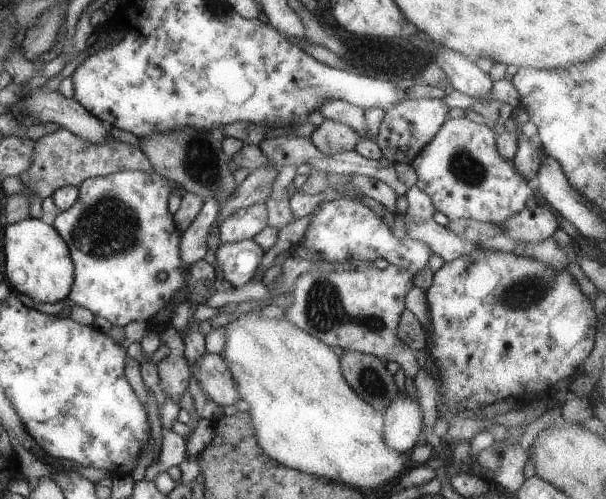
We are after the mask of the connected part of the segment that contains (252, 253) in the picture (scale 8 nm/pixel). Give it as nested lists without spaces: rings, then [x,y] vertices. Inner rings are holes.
[[[253,239],[223,243],[215,252],[222,285],[233,288],[247,285],[257,274],[265,254]]]

